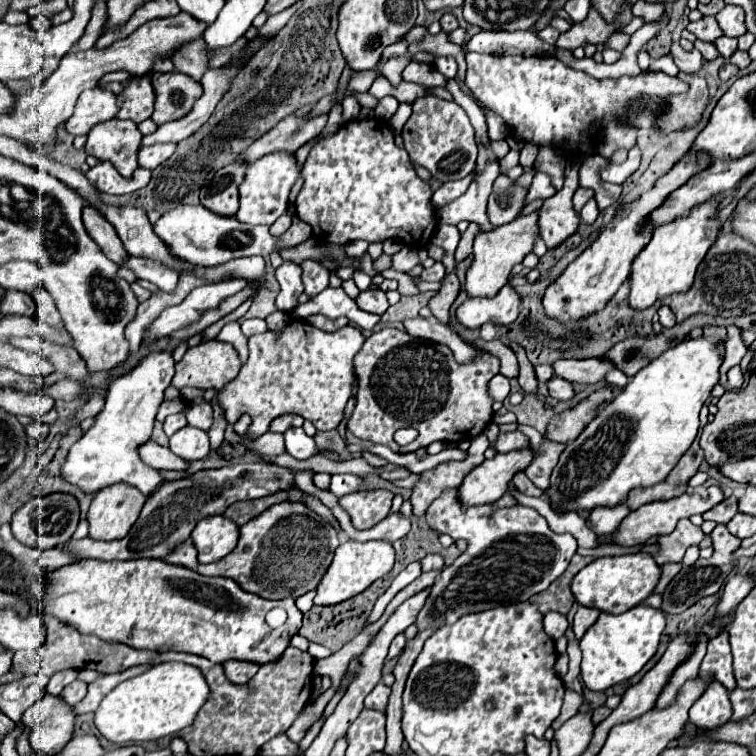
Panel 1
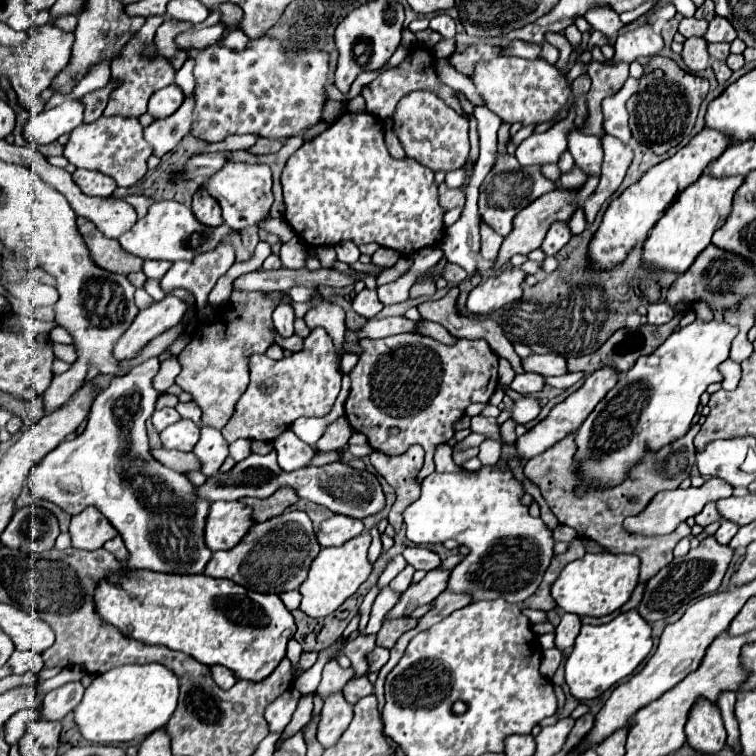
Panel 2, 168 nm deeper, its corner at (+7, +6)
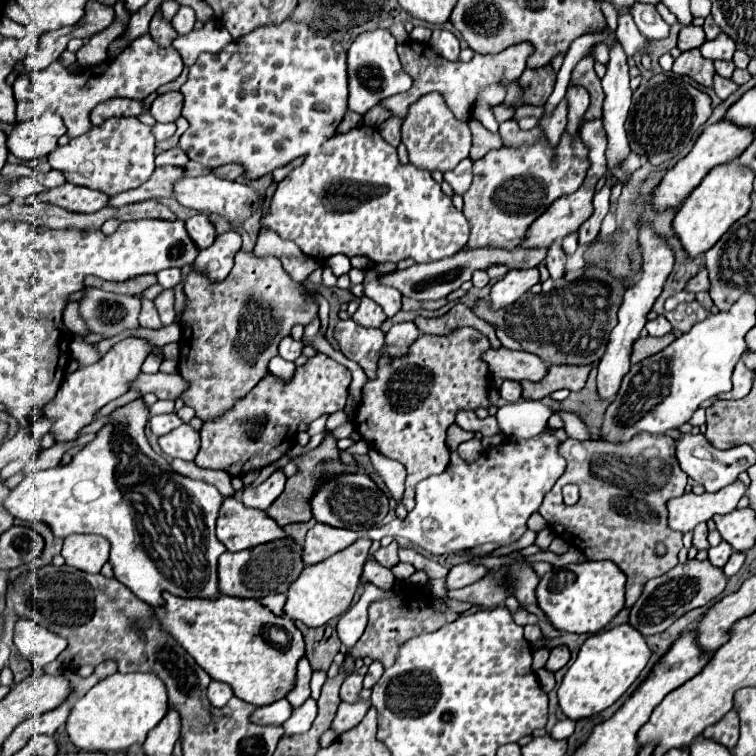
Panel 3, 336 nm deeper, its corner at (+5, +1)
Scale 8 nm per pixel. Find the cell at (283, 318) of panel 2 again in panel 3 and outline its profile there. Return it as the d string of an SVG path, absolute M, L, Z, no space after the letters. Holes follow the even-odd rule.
M286 336L284 340L280 340L280 356L284 358L284 360L290 360L290 362L294 362L300 354L302 354L302 346L304 344L300 344L300 342L296 342L292 336Z

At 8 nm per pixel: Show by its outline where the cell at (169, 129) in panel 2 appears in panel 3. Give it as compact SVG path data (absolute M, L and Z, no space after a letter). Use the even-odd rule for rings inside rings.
M156 124L152 128L152 134L156 136L156 142L162 142L162 140L168 140L176 134L176 124Z

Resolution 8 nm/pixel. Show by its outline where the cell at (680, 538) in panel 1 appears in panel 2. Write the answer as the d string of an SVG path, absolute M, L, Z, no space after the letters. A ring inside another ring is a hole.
M698 425L692 427L682 439L676 439L668 447L662 447L658 451L646 451L646 455L628 471L626 479L618 487L604 487L600 489L596 483L590 483L586 487L584 495L576 495L574 489L578 483L578 463L574 461L576 443L574 433L566 435L562 441L558 441L554 447L546 449L544 453L532 457L526 467L524 475L530 477L542 491L546 503L550 505L552 513L558 517L560 525L568 525L576 529L578 537L586 537L596 541L600 547L604 547L610 553L632 553L640 557L640 583L646 583L652 575L656 575L658 569L668 565L672 561L672 551L676 543L682 537L690 535L690 527L686 522L680 523L674 533L664 537L644 537L634 535L624 529L624 519L630 515L638 515L638 511L646 509L646 505L652 501L652 497L664 489L678 489L678 485L690 475L690 469L694 465L694 437L698 433Z

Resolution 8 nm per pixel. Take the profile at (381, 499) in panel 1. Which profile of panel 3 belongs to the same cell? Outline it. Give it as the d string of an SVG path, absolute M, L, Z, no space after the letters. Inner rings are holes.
M316 524L308 530L304 542L304 564L318 564L332 554L348 548L360 538L358 532Z

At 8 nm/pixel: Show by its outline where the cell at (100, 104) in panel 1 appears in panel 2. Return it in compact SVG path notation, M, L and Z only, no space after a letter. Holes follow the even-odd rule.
M64 101L32 117L24 127L24 137L30 145L48 145L78 125L82 125L82 105L78 101Z

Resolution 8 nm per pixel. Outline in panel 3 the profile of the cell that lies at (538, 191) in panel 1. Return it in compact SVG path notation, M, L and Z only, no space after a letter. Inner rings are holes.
M562 100L562 102L556 106L554 114L552 114L550 118L544 118L544 120L540 122L540 126L546 130L548 144L550 144L552 148L558 146L560 136L562 136L564 130L566 130L566 112L568 112L568 106L566 106L566 100Z

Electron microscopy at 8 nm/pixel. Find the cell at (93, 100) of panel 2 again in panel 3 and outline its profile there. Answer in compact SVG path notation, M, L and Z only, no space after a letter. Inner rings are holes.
M144 34L130 42L116 58L108 59L96 66L86 67L78 71L76 78L62 66L62 60L54 60L48 68L36 74L20 74L14 82L14 98L16 98L16 120L28 122L40 118L44 112L56 112L64 118L68 128L68 136L76 138L86 134L92 128L90 112L96 104L108 98L132 98L142 100L148 94L156 92L160 86L176 80L184 70L182 56L176 48L162 48L150 40L150 34Z

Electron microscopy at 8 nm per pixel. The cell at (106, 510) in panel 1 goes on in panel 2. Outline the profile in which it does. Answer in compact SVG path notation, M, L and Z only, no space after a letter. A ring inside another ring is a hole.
M88 507L88 511L82 511L78 517L74 515L70 521L70 539L74 549L84 551L96 551L106 541L114 539L118 533L106 523L104 515L100 511L94 511L94 507Z

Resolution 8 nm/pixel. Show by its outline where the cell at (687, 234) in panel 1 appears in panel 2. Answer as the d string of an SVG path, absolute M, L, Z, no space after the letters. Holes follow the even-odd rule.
M710 173L700 175L696 183L686 187L674 199L664 217L650 231L642 253L644 263L656 269L684 273L694 263L694 259L710 245L714 231L720 229L728 219L732 209L732 197L742 185L742 181L744 181L742 175L738 177L714 177Z

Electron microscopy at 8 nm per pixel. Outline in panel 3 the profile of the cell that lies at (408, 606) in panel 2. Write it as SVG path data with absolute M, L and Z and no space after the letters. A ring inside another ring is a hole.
M468 562L458 564L458 566L454 566L454 568L448 572L446 588L448 588L448 590L464 588L464 586L480 580L484 574L486 574L486 568L484 568L484 566L474 566L474 564L468 564Z

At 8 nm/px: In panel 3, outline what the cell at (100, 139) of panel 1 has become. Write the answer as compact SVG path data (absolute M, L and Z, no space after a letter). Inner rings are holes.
M110 118L100 126L94 126L90 132L72 138L66 146L56 148L48 162L54 170L64 172L66 180L76 186L86 186L102 190L108 196L132 190L154 172L156 140L150 132L150 126L140 124L138 118Z

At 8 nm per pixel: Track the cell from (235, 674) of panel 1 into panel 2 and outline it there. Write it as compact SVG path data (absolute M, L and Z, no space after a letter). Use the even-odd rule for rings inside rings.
M212 667L210 671L212 671L214 683L216 683L220 689L230 689L230 687L236 683L234 675L230 675L230 671L226 671L226 669L222 669L222 667Z

